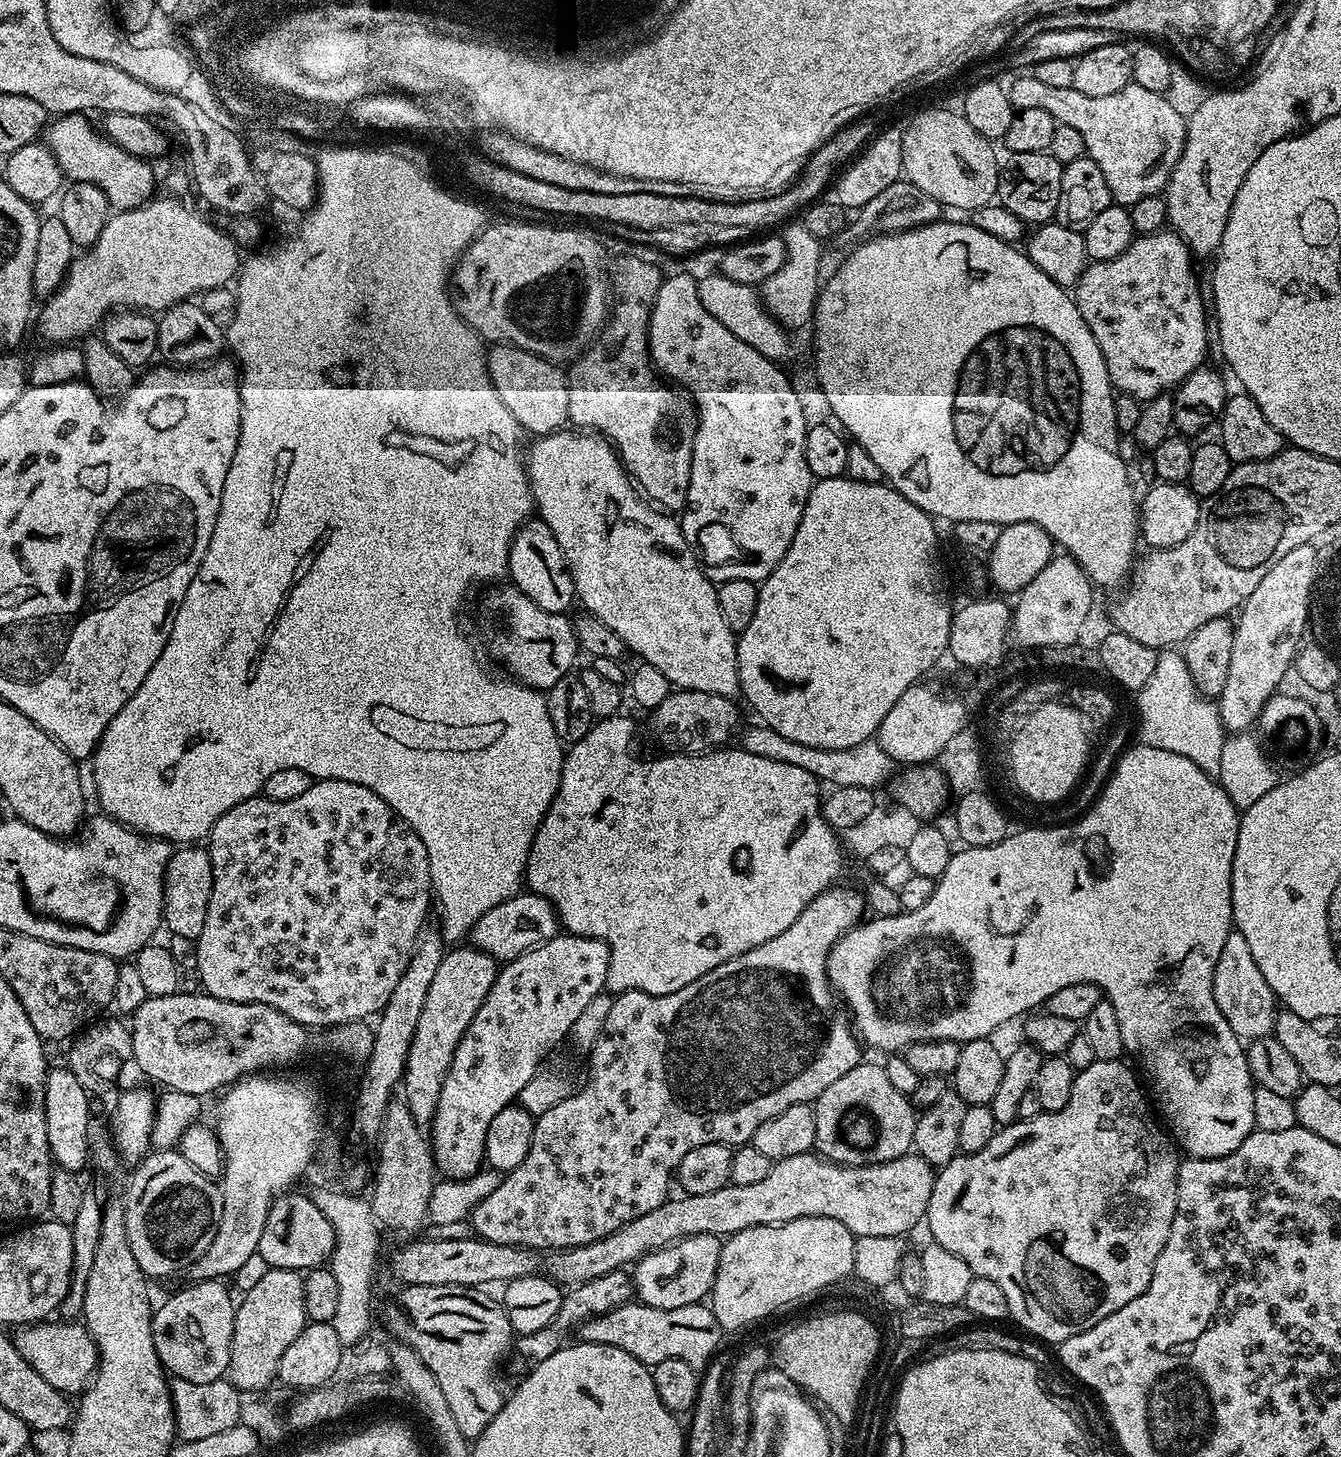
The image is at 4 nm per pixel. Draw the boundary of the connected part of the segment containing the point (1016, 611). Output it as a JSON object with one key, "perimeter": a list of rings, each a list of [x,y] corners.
{"perimeter":[[[1053,555],[1051,562],[1018,593],[1012,608],[1010,636],[1021,644],[1020,648],[1031,650],[1040,647],[1070,646],[1081,639],[1080,631],[1092,612],[1094,585],[1088,575],[1070,555]]]}

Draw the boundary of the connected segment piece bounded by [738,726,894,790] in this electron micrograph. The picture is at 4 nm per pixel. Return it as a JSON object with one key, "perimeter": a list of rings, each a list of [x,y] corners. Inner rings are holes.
{"perimeter":[[[767,726],[748,728],[739,733],[739,747],[750,754],[758,754],[758,758],[770,758],[774,762],[786,762],[790,766],[802,766],[802,770],[810,770],[816,779],[828,786],[862,786],[873,790],[889,779],[894,772],[894,763],[882,750],[876,738],[866,742],[858,742],[858,746],[850,746],[846,750],[818,750],[810,746],[802,746],[798,742],[790,742],[790,738],[782,738],[778,730]]]}

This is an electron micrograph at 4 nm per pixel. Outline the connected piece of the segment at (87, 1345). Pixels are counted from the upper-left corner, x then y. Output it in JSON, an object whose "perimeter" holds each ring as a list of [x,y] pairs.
{"perimeter":[[[37,1322],[19,1329],[15,1333],[16,1349],[22,1358],[54,1386],[54,1390],[65,1394],[83,1393],[96,1374],[96,1366],[100,1363],[100,1355],[96,1343],[87,1328],[80,1322]]]}

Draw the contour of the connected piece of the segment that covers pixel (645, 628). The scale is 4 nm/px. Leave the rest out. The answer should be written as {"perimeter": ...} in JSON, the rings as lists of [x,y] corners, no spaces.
{"perimeter":[[[561,430],[551,432],[549,436],[535,437],[531,441],[533,444],[529,448],[527,445],[526,448],[526,471],[535,511],[538,513],[539,519],[543,520],[546,526],[550,526],[550,534],[554,534],[554,538],[562,550],[564,563],[568,572],[572,575],[572,581],[576,587],[576,596],[579,603],[580,600],[584,603],[583,611],[587,615],[596,616],[602,622],[606,622],[606,626],[610,626],[610,630],[614,630],[614,634],[618,634],[618,638],[622,638],[624,647],[629,653],[633,652],[634,655],[640,656],[636,658],[639,658],[643,663],[662,670],[662,674],[666,674],[668,681],[677,689],[690,692],[709,692],[710,694],[718,694],[729,698],[739,697],[741,691],[738,666],[736,665],[737,633],[732,632],[730,626],[726,626],[726,618],[722,618],[722,606],[718,606],[717,585],[709,580],[708,575],[704,573],[700,561],[696,559],[696,553],[686,542],[679,523],[669,513],[653,506],[647,499],[642,498],[637,485],[624,471],[624,466],[616,454],[616,449],[603,436],[585,434],[580,430],[568,431]]]}

